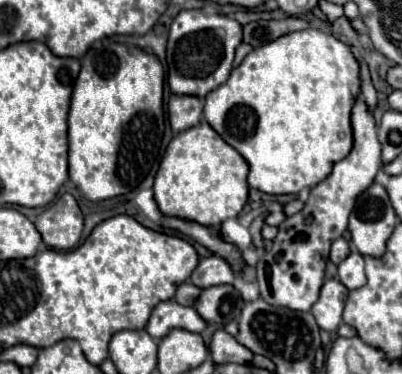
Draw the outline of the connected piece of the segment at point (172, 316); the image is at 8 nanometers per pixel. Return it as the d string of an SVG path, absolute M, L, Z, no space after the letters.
M167 300L167 302L159 302L153 312L151 318L147 322L147 332L153 338L163 338L163 334L167 334L173 328L183 328L189 332L203 332L207 326L207 322L203 322L203 318L199 318L199 312L191 306L181 306L175 300Z

